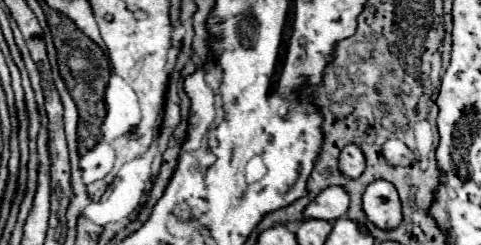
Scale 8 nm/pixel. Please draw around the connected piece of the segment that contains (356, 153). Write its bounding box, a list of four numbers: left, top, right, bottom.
[338,144,366,178]

